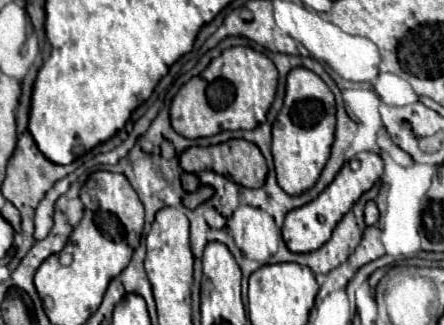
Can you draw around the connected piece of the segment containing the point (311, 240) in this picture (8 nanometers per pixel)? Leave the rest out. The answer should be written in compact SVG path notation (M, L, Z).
M361 152L357 154L361 166L359 170L351 170L349 162L345 162L345 166L339 170L339 174L335 176L335 180L309 204L291 210L285 216L285 224L283 224L283 240L287 244L287 248L291 252L311 252L321 248L321 244L325 244L325 240L329 240L333 228L337 226L337 220L341 220L341 216L345 212L349 212L349 208L359 200L359 196L363 192L367 192L383 174L383 160L373 154L373 152Z

